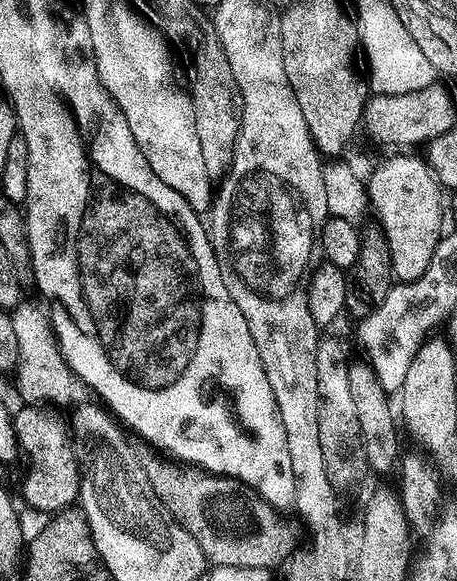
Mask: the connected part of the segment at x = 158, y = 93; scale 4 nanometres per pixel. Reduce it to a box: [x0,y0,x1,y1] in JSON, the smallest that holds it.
[97,27,215,213]

